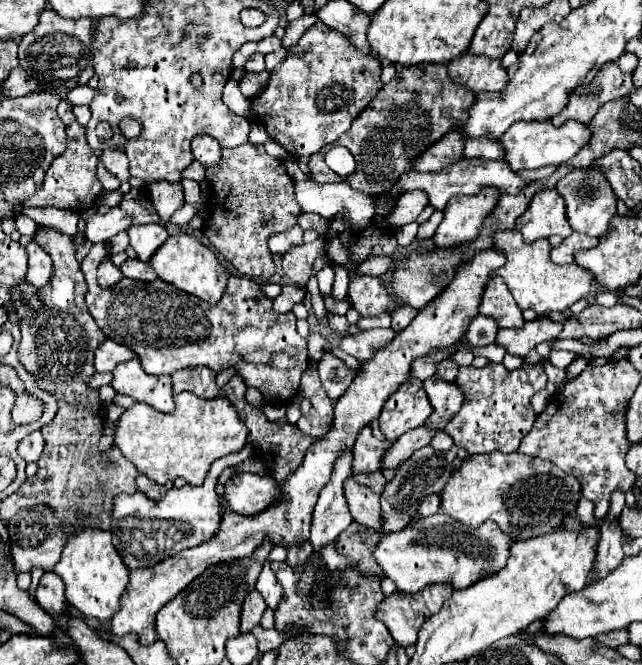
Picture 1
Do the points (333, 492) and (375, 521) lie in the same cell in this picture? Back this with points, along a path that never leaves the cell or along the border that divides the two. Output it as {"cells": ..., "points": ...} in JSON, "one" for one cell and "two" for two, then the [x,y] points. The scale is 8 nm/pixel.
{"cells":"two","points":[[352,477],[350,477],[346,481],[346,483],[344,483],[344,491],[345,498],[347,499],[348,507],[354,521]]}

